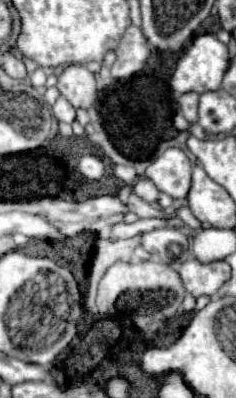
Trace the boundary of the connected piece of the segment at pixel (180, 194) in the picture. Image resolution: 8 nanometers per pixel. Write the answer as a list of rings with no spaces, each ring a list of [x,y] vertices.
[[[179,148],[165,150],[165,154],[145,170],[145,176],[173,198],[185,198],[191,190],[191,162]]]

